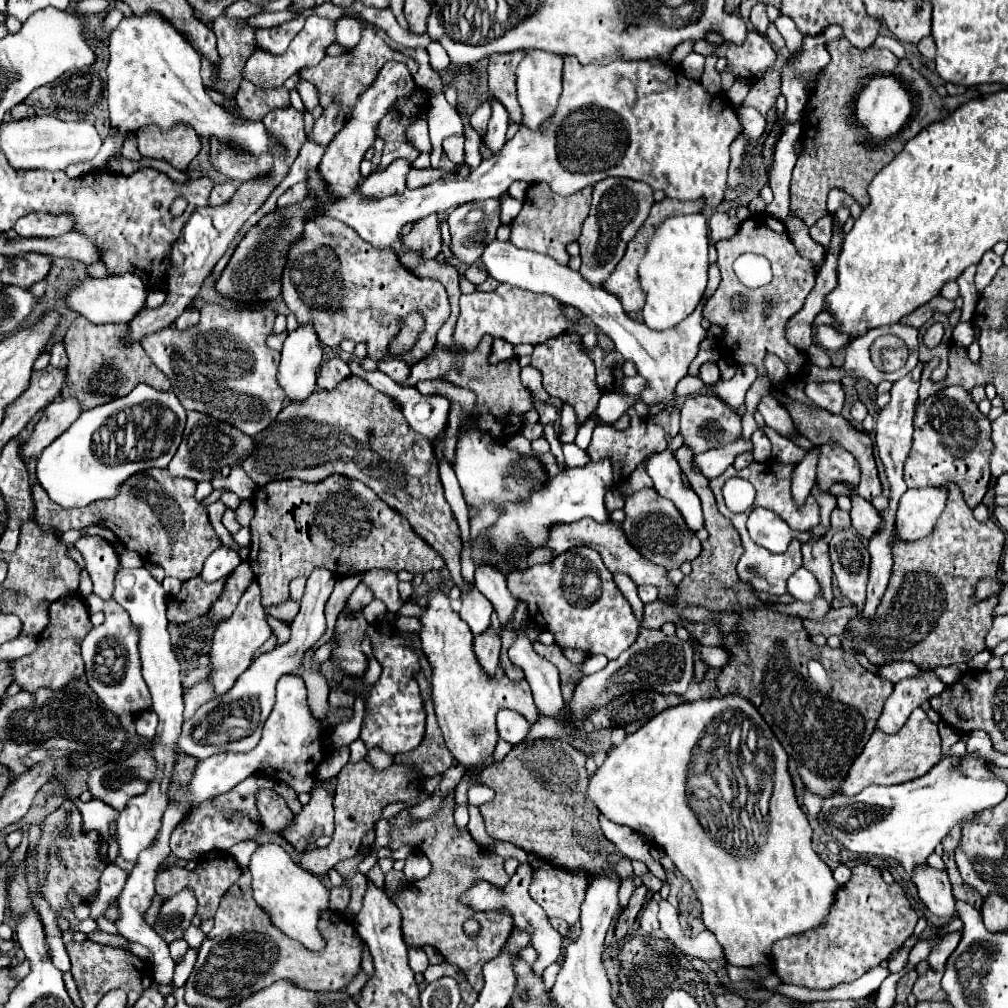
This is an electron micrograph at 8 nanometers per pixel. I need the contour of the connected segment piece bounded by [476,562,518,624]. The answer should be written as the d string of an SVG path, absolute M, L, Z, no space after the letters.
M480 562L476 566L476 588L494 604L500 622L506 624L518 602L510 596L502 570L490 562Z

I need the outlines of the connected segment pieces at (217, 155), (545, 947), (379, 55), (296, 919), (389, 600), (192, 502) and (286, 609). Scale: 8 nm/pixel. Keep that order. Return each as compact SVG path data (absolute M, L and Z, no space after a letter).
M210 140L210 162L212 168L232 180L248 182L252 178L262 178L272 174L272 158L268 156L250 156L226 146L220 146L218 140Z
M528 862L520 864L516 874L508 880L508 884L504 888L498 888L494 884L488 884L488 882L480 880L468 889L468 892L462 894L460 902L464 902L466 906L472 906L472 910L476 910L476 912L484 912L484 910L508 910L508 914L512 914L512 918L514 918L514 926L518 926L518 928L522 928L522 930L532 934L532 946L538 952L538 962L532 966L532 970L534 970L536 976L542 976L544 968L550 962L556 962L560 958L564 938L550 926L548 916L544 914L542 906L532 900L532 896L528 892L528 886L532 882L532 874L534 874L534 868Z
M364 24L362 28L362 38L360 42L350 50L350 52L344 52L340 56L324 56L322 62L314 68L308 68L308 70L300 70L300 76L308 82L312 82L318 90L318 96L320 96L320 106L326 108L330 102L338 100L342 106L344 106L344 112L346 112L346 118L350 118L350 110L354 108L354 102L356 102L356 96L362 94L372 82L374 78L378 76L380 68L388 62L388 60L402 60L406 62L408 58L394 50L392 46L388 46L374 30L372 24Z
M278 844L260 846L252 854L250 872L252 872L254 900L258 902L260 908L264 908L264 912L270 914L274 926L278 926L290 938L302 942L308 950L314 952L322 950L325 942L316 924L320 912L328 908L328 890L324 888L324 884L314 874L300 868L288 856L288 852Z
M370 570L364 574L362 582L372 590L374 598L382 600L388 611L396 611L395 602L406 602L400 598L396 584L399 583L396 573L386 570Z
M152 468L128 478L116 498L92 502L84 508L64 510L62 506L56 506L56 502L52 502L48 494L44 494L42 486L32 486L36 522L44 532L52 528L66 532L90 524L106 526L120 538L126 548L136 550L144 562L162 566L166 576L174 576L178 580L196 578L202 570L204 560L220 546L220 540L208 520L206 508L196 502L194 492L194 480L174 478L168 470Z
M288 600L288 602L280 604L280 606L270 606L270 608L266 608L266 612L272 614L274 618L278 618L280 622L292 622L292 618L298 614L298 602Z

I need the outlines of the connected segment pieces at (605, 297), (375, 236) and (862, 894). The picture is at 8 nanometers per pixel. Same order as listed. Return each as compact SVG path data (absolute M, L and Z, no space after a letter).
M492 240L484 254L482 254L482 264L486 268L486 272L496 278L498 282L508 282L512 286L530 290L530 292L538 292L538 294L548 294L556 300L560 300L562 304L570 304L576 306L578 310L584 312L584 316L588 316L604 334L608 334L614 344L616 350L626 358L636 362L638 374L646 380L646 388L638 394L638 396L609 392L603 393L596 414L598 418L606 424L616 422L630 406L634 406L636 402L644 402L648 406L652 404L666 404L666 406L676 406L676 384L688 376L688 366L690 362L696 358L698 354L698 346L700 342L706 338L706 330L700 326L702 322L702 310L706 306L708 299L700 302L700 306L692 312L692 316L688 316L684 322L680 322L676 328L672 330L650 330L648 326L644 326L644 322L638 322L634 318L630 318L624 310L622 310L622 302L620 298L616 298L614 294L608 294L604 288L596 288L592 284L588 284L580 272L570 270L568 266L558 264L554 258L548 258L546 254L538 254L538 252L530 252L530 250L522 250L516 248L512 242L500 242L500 240Z
M564 58L564 90L560 96L558 110L552 118L540 126L538 132L530 132L520 128L512 140L508 140L494 158L484 160L478 168L474 168L466 178L460 174L450 178L440 178L434 184L416 190L404 190L404 194L394 194L388 198L364 198L356 188L350 198L336 198L328 192L328 184L320 178L318 168L308 170L306 184L316 194L318 204L324 214L344 222L354 228L366 242L376 248L388 248L398 236L406 222L416 222L428 214L438 214L450 208L456 208L466 202L480 202L486 198L498 198L514 180L524 182L548 182L552 190L560 196L570 196L586 186L594 186L596 182L618 176L632 178L650 184L654 190L662 190L668 198L676 200L698 200L706 198L708 206L718 206L724 198L726 176L730 154L728 148L742 132L736 112L730 102L720 94L708 94L700 82L688 80L682 72L674 72L668 64L656 64L654 60L616 60L612 64L580 64L578 58Z
M858 864L852 868L848 884L838 888L822 926L782 938L772 946L772 970L784 984L806 988L830 988L840 982L852 982L870 968L880 966L882 960L888 960L892 950L912 936L916 922L918 916L900 884L886 884L878 868Z

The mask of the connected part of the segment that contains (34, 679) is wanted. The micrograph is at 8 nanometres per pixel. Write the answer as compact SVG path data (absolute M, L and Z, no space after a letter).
M68 594L58 598L56 602L50 604L50 622L44 628L44 632L38 636L38 646L32 654L10 662L10 670L14 676L14 682L34 694L40 688L52 688L52 690L62 690L68 686L68 682L80 680L84 674L84 662L80 656L80 642L84 636L92 630L88 606L84 598L70 598Z

